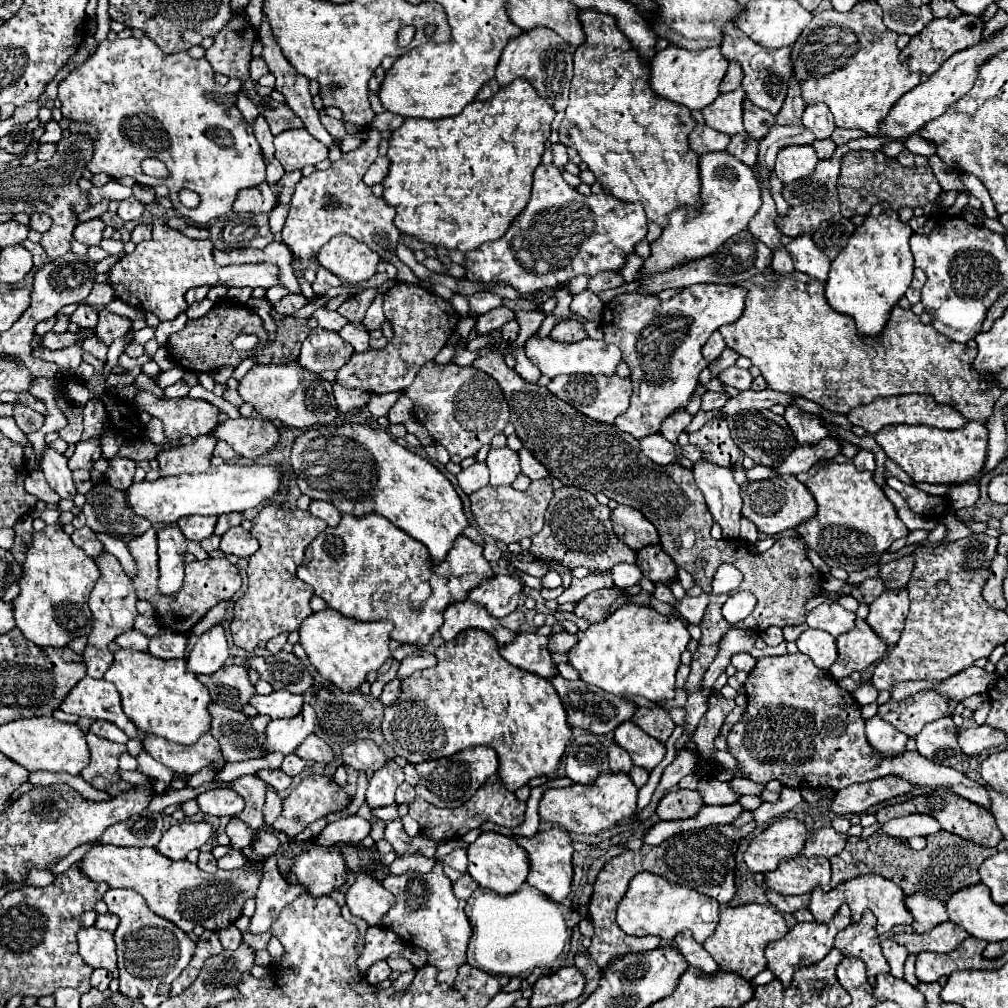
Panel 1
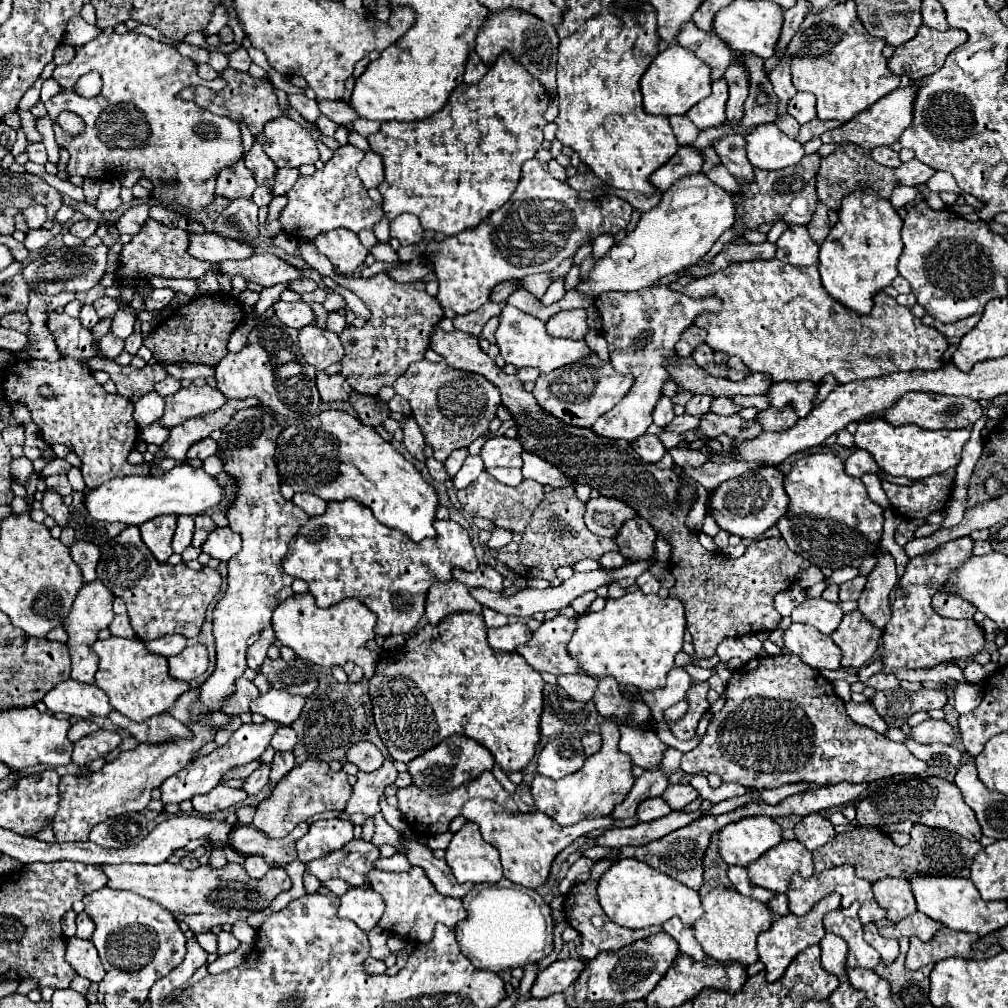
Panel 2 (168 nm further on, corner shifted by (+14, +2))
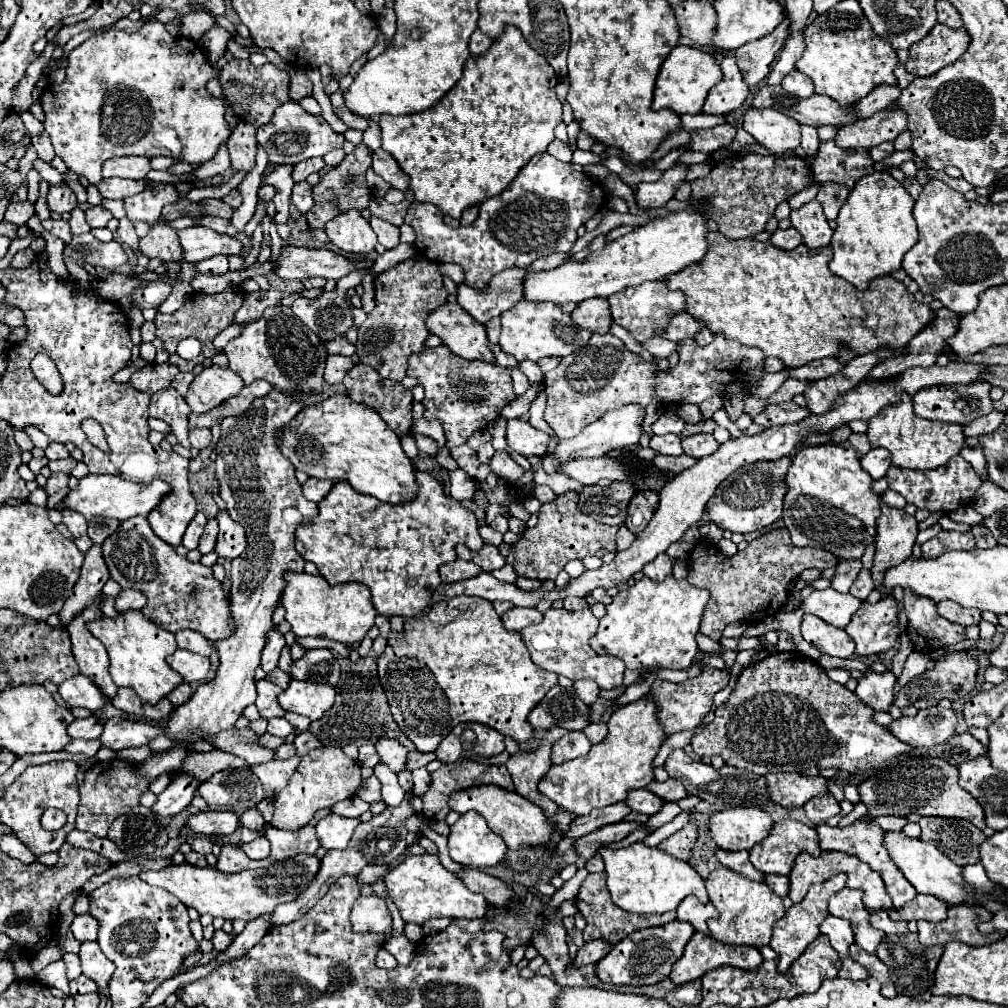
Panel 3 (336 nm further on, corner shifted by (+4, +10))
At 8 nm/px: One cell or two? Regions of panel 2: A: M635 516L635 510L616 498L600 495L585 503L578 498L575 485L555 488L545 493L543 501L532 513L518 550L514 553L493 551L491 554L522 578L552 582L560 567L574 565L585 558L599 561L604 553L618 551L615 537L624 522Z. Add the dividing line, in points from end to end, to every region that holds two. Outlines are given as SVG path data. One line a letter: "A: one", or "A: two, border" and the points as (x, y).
A: two, border (585, 503), (583, 511), (585, 525), (597, 535), (614, 538)

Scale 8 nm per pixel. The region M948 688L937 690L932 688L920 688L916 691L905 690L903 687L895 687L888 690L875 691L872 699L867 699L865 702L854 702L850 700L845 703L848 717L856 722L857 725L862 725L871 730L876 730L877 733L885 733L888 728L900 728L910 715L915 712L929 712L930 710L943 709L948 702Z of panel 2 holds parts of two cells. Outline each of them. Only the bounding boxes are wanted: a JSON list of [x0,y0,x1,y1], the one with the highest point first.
[[871,687,948,728],[845,699,889,733]]

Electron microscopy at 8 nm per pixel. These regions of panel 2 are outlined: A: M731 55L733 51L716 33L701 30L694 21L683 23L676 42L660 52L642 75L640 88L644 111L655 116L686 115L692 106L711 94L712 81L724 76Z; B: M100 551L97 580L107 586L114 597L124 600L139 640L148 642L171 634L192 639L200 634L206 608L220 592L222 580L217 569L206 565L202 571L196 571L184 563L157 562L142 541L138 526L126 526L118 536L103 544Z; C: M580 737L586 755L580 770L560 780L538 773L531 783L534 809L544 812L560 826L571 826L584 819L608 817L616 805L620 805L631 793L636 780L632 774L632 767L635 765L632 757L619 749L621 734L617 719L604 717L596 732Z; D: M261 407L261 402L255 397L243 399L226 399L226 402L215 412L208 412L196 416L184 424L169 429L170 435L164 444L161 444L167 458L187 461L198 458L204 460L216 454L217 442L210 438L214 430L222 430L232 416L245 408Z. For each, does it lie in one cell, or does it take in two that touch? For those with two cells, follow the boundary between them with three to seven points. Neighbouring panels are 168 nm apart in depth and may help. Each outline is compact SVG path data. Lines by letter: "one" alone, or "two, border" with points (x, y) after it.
A: two, border (675, 44), (687, 47), (701, 59), (709, 67), (709, 76), (712, 80)
B: one
C: two, border (597, 730), (601, 738), (600, 748), (586, 757)
D: two, border (208, 437), (203, 437), (196, 441), (187, 450), (185, 453), (187, 459)

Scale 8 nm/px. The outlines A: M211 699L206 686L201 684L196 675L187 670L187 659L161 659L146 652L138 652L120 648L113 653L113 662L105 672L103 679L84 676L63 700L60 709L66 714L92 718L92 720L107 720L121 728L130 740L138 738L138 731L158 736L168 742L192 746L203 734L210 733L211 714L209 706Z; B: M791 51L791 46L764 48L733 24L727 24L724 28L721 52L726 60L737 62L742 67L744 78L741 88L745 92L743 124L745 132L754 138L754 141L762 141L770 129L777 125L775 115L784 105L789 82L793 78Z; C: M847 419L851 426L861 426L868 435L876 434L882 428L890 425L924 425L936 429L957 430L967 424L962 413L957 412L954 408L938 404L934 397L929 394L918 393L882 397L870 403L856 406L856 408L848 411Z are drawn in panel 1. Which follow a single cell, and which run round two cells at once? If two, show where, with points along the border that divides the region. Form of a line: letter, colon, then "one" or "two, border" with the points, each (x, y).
A: two, border (103, 679), (105, 678), (115, 687), (123, 713), (139, 729)
B: two, border (745, 101), (749, 100), (774, 115)
C: one

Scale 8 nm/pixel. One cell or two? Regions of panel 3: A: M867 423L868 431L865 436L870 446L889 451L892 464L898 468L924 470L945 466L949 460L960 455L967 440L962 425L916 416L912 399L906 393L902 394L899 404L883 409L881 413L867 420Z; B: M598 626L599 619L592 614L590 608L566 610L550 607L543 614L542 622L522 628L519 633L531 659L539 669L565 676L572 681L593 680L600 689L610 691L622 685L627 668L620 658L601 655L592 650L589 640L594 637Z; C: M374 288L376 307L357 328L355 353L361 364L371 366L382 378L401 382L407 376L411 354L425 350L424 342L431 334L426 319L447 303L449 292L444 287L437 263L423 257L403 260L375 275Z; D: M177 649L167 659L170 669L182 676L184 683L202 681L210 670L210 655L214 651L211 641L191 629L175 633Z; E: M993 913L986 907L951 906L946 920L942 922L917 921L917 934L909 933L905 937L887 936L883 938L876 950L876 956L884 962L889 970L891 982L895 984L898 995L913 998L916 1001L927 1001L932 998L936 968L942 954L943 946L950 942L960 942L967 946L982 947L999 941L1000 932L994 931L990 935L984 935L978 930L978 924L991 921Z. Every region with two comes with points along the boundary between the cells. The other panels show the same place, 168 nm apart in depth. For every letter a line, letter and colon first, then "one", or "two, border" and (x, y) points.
A: one
B: one
C: one
D: two, border (177, 649), (196, 651), (208, 657)
E: two, border (917, 934), (918, 941), (923, 946), (940, 945), (942, 947)

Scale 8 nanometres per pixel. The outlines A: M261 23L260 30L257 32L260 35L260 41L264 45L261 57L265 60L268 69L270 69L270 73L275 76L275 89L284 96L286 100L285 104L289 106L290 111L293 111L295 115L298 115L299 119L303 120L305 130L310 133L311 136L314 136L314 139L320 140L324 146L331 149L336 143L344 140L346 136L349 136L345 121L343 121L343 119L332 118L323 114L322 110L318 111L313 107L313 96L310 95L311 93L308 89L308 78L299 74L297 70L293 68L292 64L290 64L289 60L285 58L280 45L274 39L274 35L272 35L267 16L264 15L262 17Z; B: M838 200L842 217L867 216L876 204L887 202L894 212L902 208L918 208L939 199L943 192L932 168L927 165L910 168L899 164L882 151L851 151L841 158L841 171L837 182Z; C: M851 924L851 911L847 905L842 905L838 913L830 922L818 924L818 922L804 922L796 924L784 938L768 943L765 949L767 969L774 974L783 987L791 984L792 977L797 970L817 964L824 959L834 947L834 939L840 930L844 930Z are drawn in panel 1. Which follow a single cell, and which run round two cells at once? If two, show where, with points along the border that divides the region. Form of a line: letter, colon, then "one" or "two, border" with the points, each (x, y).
A: two, border (319, 111), (319, 119), (322, 126), (336, 142)
B: one
C: one

